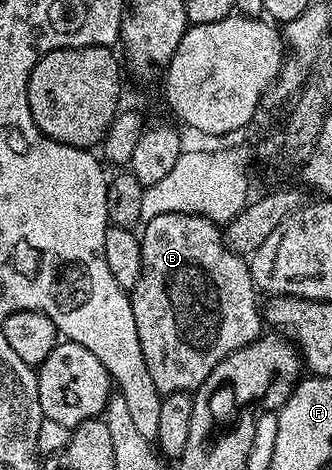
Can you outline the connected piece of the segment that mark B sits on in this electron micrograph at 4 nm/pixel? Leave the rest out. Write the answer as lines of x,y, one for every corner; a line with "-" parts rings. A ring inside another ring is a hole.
161,213
157,217
146,220
141,227
141,238
139,241
141,245
141,277
137,277
137,285
130,291
131,308
133,309
133,321
137,321
137,337
141,341
141,353
145,357
145,365
149,365
149,373
153,376
153,385
157,385
157,389
163,395
172,395
174,391
186,391
194,393
199,390
199,387
209,377
209,373
213,373
213,369
217,369
217,365
221,361
225,361
225,357
229,357
229,353
233,353
237,349
241,349
245,345
249,345
254,339
258,339
265,331
265,320
261,314
260,304
255,304
255,295
257,296
257,288
251,279
251,268
248,260
242,255
235,255
227,248
227,244
223,241
223,233
220,224
214,223
211,219
206,219
200,215
190,215
189,213

